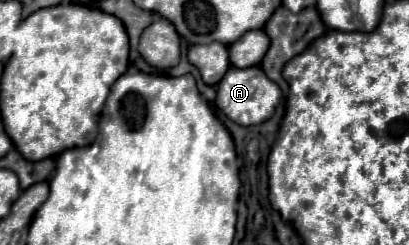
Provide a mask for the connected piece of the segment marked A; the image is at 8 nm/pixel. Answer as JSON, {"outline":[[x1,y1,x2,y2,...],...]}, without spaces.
{"outline":[[231,66,227,70,227,74,223,76,223,80,217,86,217,98,215,98,215,106,233,122,241,124,241,126,253,126,253,124,261,124,267,118,271,118,271,114,275,112,275,106,281,98,281,90,275,82,271,82,263,70,259,66,251,66,251,68,235,68]]}

